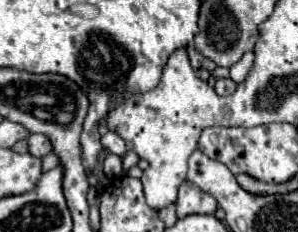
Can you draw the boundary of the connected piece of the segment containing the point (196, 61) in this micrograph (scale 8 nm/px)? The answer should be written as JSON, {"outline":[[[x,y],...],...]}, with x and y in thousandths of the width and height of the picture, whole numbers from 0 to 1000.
{"outline":[[[634,198],[634,259],[641,259],[641,284],[648,284],[654,302],[668,302],[668,293],[695,293],[701,310],[715,310],[715,302],[728,293],[701,250],[688,250],[681,233],[668,233],[648,198]]]}

